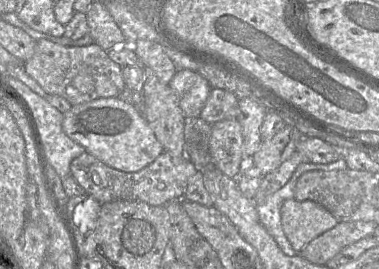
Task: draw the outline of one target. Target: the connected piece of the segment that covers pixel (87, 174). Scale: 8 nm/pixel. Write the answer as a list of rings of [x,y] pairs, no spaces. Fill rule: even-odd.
[[[84,152],[70,164],[70,174],[75,181],[100,204],[127,200],[142,201],[152,206],[182,200],[189,179],[197,172],[196,166],[187,158],[173,157],[163,152],[153,163],[135,173],[125,173],[110,168],[91,154]]]

